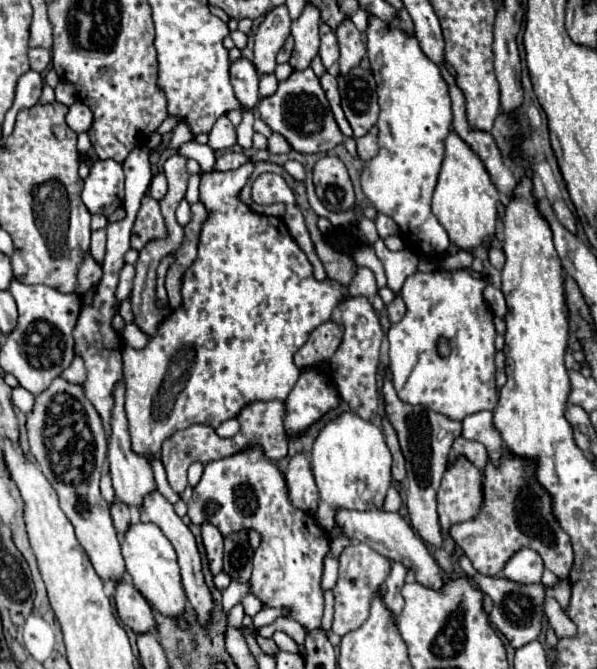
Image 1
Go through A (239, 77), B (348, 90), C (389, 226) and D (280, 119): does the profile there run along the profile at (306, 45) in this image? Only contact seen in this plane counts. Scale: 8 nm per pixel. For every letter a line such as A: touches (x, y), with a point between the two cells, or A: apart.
A: apart
B: apart
C: apart
D: touches (301, 70)

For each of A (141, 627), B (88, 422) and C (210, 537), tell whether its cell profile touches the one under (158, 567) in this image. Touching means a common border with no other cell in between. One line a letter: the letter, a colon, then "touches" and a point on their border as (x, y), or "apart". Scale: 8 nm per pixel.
A: touches (145, 599)
B: touches (123, 558)
C: apart

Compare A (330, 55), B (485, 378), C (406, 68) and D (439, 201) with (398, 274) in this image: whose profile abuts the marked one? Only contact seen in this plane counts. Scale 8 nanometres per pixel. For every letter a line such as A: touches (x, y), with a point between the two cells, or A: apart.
A: apart
B: touches (405, 279)
C: touches (412, 251)
D: apart

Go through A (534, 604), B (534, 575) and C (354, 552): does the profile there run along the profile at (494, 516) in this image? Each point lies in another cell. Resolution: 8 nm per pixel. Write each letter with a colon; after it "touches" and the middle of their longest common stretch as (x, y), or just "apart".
A: touches (474, 568)
B: touches (521, 548)
C: apart

